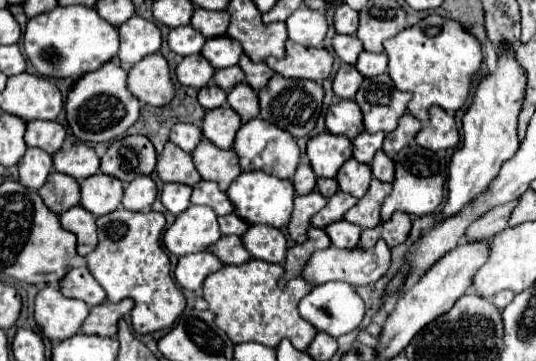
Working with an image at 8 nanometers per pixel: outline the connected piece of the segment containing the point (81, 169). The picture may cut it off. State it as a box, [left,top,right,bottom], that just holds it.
[53,143,99,179]

